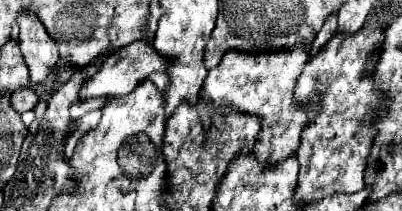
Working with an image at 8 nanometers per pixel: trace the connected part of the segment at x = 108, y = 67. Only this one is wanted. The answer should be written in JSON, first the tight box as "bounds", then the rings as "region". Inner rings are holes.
{"bounds":[80,41,168,99],"region":[[[134,41],[132,45],[120,47],[118,51],[110,53],[110,57],[106,57],[100,71],[92,79],[88,79],[88,83],[84,83],[84,87],[80,89],[80,97],[90,99],[90,97],[104,97],[104,95],[126,95],[128,89],[138,85],[150,73],[158,73],[158,71],[168,71],[168,61],[164,61],[164,57],[160,57],[150,43]]]}

